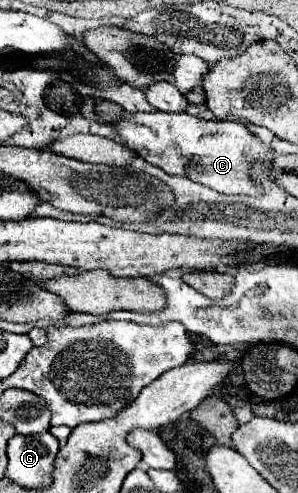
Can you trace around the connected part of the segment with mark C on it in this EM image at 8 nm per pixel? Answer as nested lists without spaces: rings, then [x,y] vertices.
[[[135,112],[135,114],[127,114],[125,118],[113,122],[113,130],[121,136],[121,140],[127,148],[137,152],[145,162],[159,166],[161,170],[165,170],[171,176],[187,176],[193,182],[205,184],[223,194],[249,194],[249,196],[261,194],[261,188],[249,176],[249,168],[255,160],[259,160],[267,152],[267,146],[257,136],[253,136],[241,122],[203,120],[203,118],[191,116],[187,112],[177,112],[177,114],[173,114],[173,112]]]

